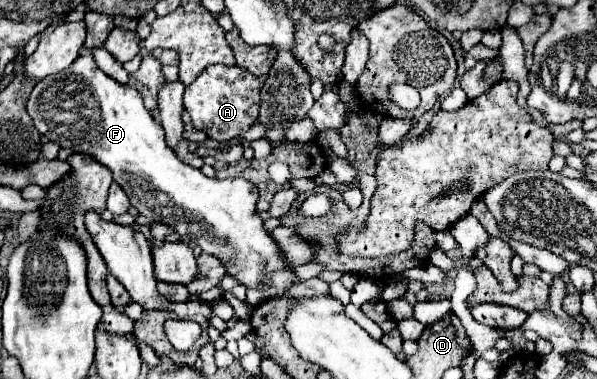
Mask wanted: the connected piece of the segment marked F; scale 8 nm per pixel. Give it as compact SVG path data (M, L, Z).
M84 54L76 58L66 70L40 80L28 98L28 114L46 140L60 144L62 148L72 148L74 152L90 154L98 162L108 166L114 172L114 180L122 186L132 206L138 208L140 214L144 214L152 222L170 226L180 236L188 236L194 244L198 244L202 252L216 256L226 268L226 274L246 290L268 286L272 290L268 292L270 298L288 298L286 292L292 286L300 284L294 268L286 262L272 234L264 228L264 220L258 216L258 188L244 178L208 178L198 168L180 162L174 150L170 150L164 140L164 128L154 122L150 112L144 108L138 90L122 86L114 82L114 78L106 76L96 66L92 54Z

